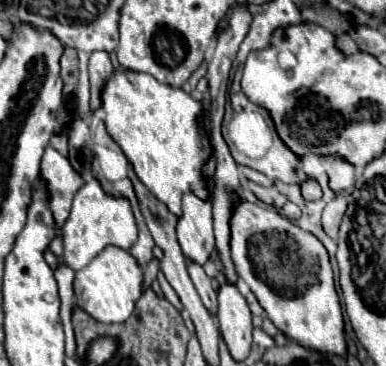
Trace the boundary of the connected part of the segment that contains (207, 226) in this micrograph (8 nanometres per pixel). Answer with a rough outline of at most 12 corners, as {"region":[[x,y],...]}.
{"region":[[215,157],[201,175],[209,197],[183,195],[177,241],[187,259],[205,263],[215,251]]}

